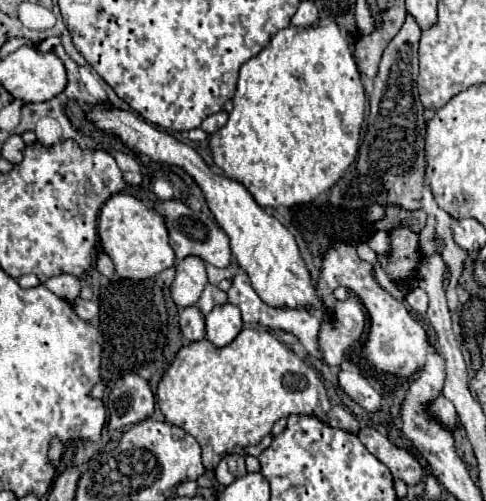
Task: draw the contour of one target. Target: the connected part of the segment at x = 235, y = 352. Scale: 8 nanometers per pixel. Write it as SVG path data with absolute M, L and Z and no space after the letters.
M244 327L240 335L226 347L214 347L208 339L188 343L186 347L178 351L168 371L160 379L156 397L158 397L158 405L162 405L160 409L166 417L166 423L184 429L198 441L202 449L202 463L210 471L216 469L218 459L222 455L240 453L240 449L246 445L258 445L262 437L270 435L272 425L280 417L288 417L294 413L316 415L324 423L334 428L350 431L350 433L358 434L360 431L359 422L349 410L343 405L330 403L326 397L326 389L320 383L314 369L306 365L288 345L280 343L274 335L270 335L264 329Z

